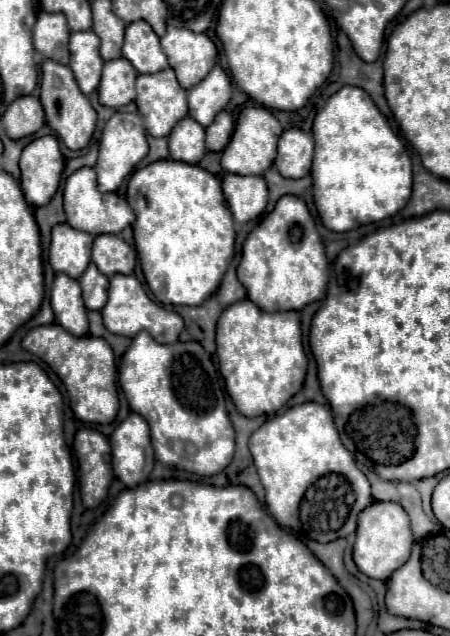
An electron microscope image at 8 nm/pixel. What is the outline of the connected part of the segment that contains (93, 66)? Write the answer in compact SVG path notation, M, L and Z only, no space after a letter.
M91 30L73 32L69 38L69 68L73 70L73 76L83 94L91 94L101 80L103 60L97 54L97 46L97 34L93 34Z

